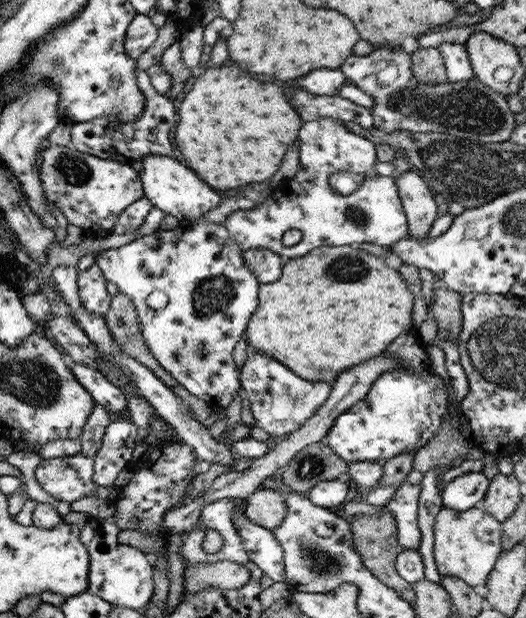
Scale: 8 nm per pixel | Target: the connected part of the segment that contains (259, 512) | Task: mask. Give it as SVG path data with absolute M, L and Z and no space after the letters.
M258 489L246 498L244 514L257 525L273 531L285 519L285 494L272 489Z

